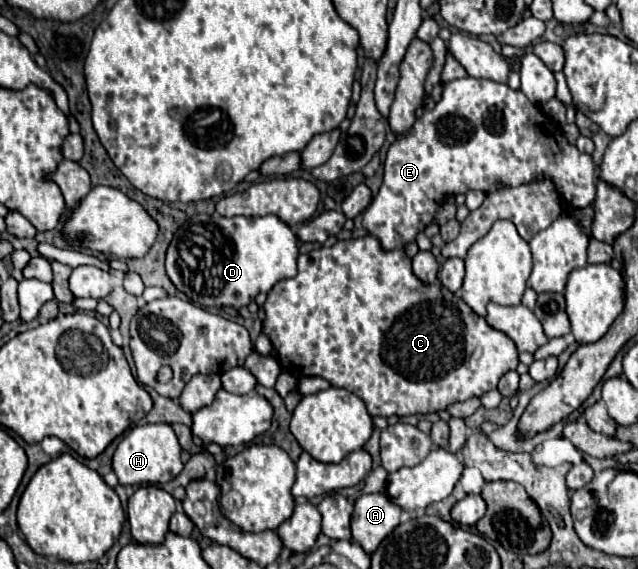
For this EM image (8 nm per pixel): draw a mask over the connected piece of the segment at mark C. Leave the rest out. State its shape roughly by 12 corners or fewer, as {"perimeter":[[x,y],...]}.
{"perimeter":[[375,237],[297,259],[263,305],[293,377],[369,415],[481,397],[505,333]]}

